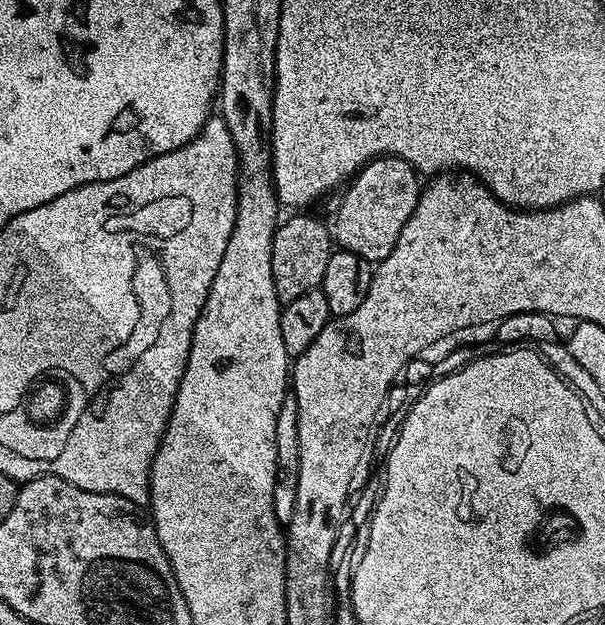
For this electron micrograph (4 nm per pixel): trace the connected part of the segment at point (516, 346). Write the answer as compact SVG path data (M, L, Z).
M557 310L518 311L515 314L497 314L497 318L485 318L485 322L469 322L466 326L453 326L453 330L445 330L445 334L437 334L433 342L425 342L425 346L417 346L401 366L397 366L397 374L390 378L390 387L385 386L385 394L381 394L381 406L388 403L395 406L398 414L393 422L383 426L383 438L371 436L361 442L361 451L367 456L373 454L378 460L391 457L404 434L405 424L410 414L420 405L422 398L429 390L456 377L461 371L468 370L478 362L486 362L492 358L501 358L509 354L533 354L537 361L545 366L553 377L560 381L565 378L565 364L578 365L579 358L573 350L575 332L588 324L589 320L581 318L581 314L557 314Z

